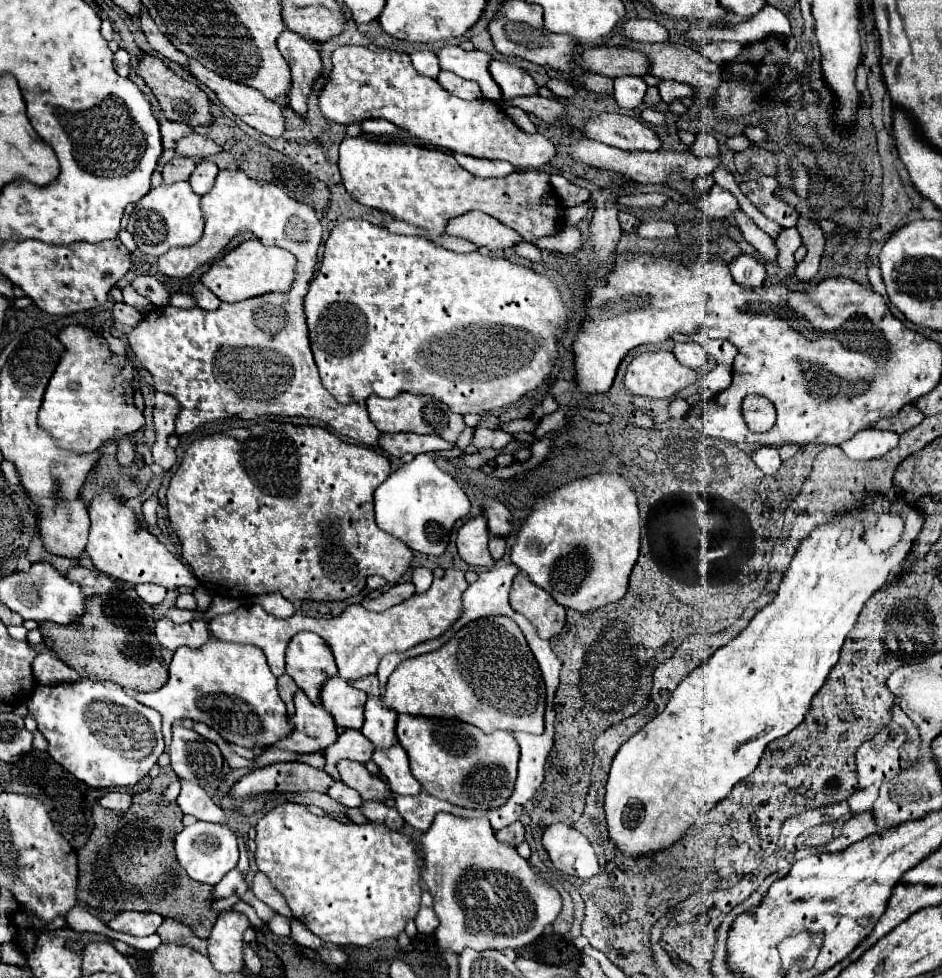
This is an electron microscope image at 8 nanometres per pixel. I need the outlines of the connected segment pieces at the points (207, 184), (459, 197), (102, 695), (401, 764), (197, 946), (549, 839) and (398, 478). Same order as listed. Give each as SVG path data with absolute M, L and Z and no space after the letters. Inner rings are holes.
M207 159L201 161L201 163L195 167L195 171L191 173L191 177L189 177L191 189L193 189L197 195L205 195L205 193L213 187L217 173L219 173L219 169L217 169L215 163L211 163L211 161L207 161Z
M363 135L345 137L339 149L339 171L345 189L355 201L427 229L429 241L455 253L471 253L479 247L467 239L449 237L445 233L447 221L475 209L513 227L529 243L551 235L565 217L563 201L551 191L547 171L513 171L505 177L481 179L465 171L451 153L421 147L405 139L377 141Z
M79 679L75 683L39 685L27 707L49 743L47 753L53 761L95 789L135 785L153 769L165 747L161 715L109 681Z
M397 743L389 751L375 751L373 761L379 765L381 773L391 785L395 795L419 795L421 783L411 775L405 749Z
M165 919L163 925L157 929L157 933L161 935L161 939L165 943L183 943L183 945L189 945L195 951L207 955L207 941L195 937L193 931L187 925L183 925L183 923L175 921L175 919Z
M549 825L543 833L543 847L553 865L567 875L589 879L599 873L597 855L589 839L569 825Z
M443 445L443 449L452 449L452 450L438 450L438 451L422 453L422 454L415 456L415 458L411 462L405 463L403 465L403 467L400 467L399 471L395 471L395 473L393 473L393 475L389 475L389 479L387 479L387 481L383 481L383 483L381 483L381 485L379 485L379 489L377 489L377 491L375 491L375 515L377 515L377 525L379 525L379 527L381 527L381 529L383 529L383 531L387 531L387 533L389 533L389 535L393 535L393 537L397 537L397 539L401 539L401 541L403 541L403 543L405 543L405 545L407 545L407 547L411 547L411 549L413 549L413 551L417 551L417 553L423 553L423 555L441 555L441 553L443 553L443 551L445 551L445 547L447 547L447 541L449 541L449 531L451 531L451 529L453 529L453 525L455 525L455 521L457 521L457 519L461 519L461 517L467 517L467 515L469 515L469 507L471 507L471 505L469 505L469 499L467 499L467 495L465 495L465 491L463 491L463 489L461 489L461 485L459 485L459 483L455 483L455 479L453 479L453 477L451 477L451 475L447 475L447 473L445 473L444 471L439 469L434 462L434 458L437 456L442 456L446 459L453 459L453 458L460 457L462 454L471 454L471 453L463 453L463 451L465 451L465 449L460 449L458 447L455 447L453 449L453 445Z

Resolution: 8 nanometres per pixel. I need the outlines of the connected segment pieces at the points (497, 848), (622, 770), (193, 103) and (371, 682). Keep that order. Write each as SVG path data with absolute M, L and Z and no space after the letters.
M439 813L429 831L423 833L421 847L425 861L423 881L433 895L435 913L441 921L435 937L443 951L453 951L459 955L465 947L471 947L475 951L503 951L509 947L525 947L535 941L543 933L543 929L551 925L561 913L559 891L543 881L539 875L535 875L529 863L517 855L513 845L505 845L495 839L495 831L491 829L487 817L463 819L451 813Z
M873 495L871 499L865 501L865 511L859 513L859 515L841 515L837 519L833 519L831 523L825 523L821 527L817 527L801 545L799 545L799 551L797 555L793 557L789 569L785 571L783 575L783 581L781 581L781 587L777 591L777 597L771 601L771 605L763 607L753 619L751 623L733 639L729 641L725 647L717 649L709 661L701 667L697 667L689 677L685 677L679 687L673 691L665 711L661 715L657 715L653 721L649 721L645 725L645 729L641 729L639 733L635 733L615 755L613 759L613 765L611 765L611 771L609 771L609 779L607 779L607 785L605 785L605 819L607 819L607 831L609 831L609 841L625 855L625 857L631 857L631 859L637 859L641 855L647 855L647 853L657 853L657 851L663 851L663 849L669 849L671 845L675 845L679 839L683 839L683 835L687 833L687 829L691 827L691 823L695 823L695 819L699 817L699 813L708 815L717 807L721 799L725 799L731 789L741 781L745 779L749 773L755 771L755 767L759 765L759 759L765 751L765 747L773 741L773 739L779 739L783 735L787 735L789 731L793 731L805 717L805 713L809 711L809 705L811 705L811 699L813 695L821 689L821 685L825 683L829 671L835 667L837 659L839 659L839 651L843 647L843 641L845 637L849 635L849 631L853 629L855 621L857 621L857 615L861 613L865 601L875 593L879 591L887 581L889 581L889 575L895 573L901 565L901 561L907 557L913 541L917 537L917 531L913 531L913 527L907 525L907 503L895 503L891 505L889 499L883 499L883 497L877 497Z
M143 55L137 65L137 75L153 91L153 95L157 97L157 101L169 121L177 121L177 123L185 123L185 125L193 125L193 127L195 125L211 125L207 93L203 93L197 85L177 77L161 59L157 59L153 55Z
M375 675L371 677L363 677L361 681L353 681L353 685L361 691L365 691L369 697L379 697L381 695L381 689L379 689L379 681Z

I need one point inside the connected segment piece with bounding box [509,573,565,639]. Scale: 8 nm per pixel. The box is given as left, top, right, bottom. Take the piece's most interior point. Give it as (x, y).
(548, 618)

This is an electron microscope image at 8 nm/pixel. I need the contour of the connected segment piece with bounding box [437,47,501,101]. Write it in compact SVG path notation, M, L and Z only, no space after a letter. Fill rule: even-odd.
M443 47L437 51L437 57L441 61L441 69L453 71L463 79L471 79L481 87L481 93L485 99L495 101L501 99L501 89L497 83L493 83L493 77L489 75L489 63L493 57L483 51L463 51L461 47Z

